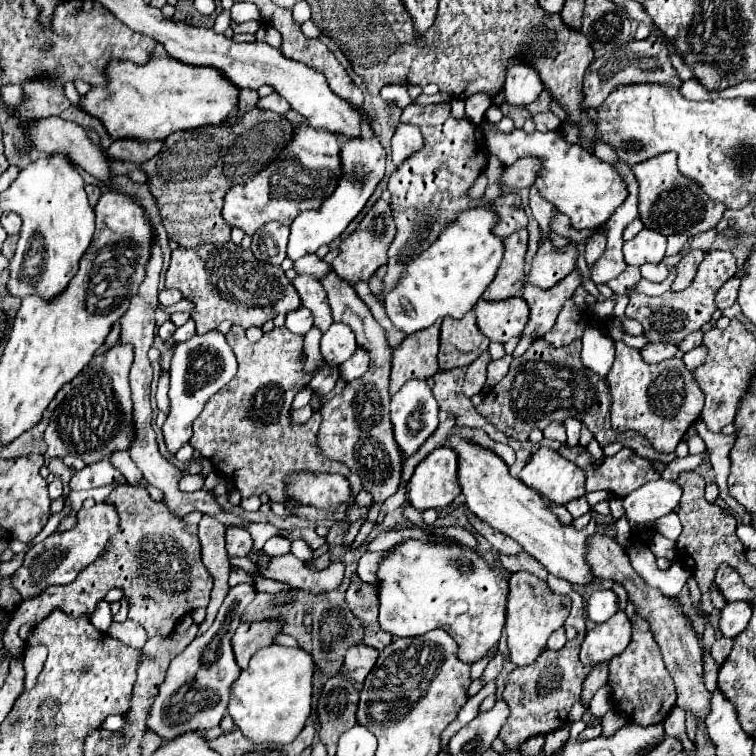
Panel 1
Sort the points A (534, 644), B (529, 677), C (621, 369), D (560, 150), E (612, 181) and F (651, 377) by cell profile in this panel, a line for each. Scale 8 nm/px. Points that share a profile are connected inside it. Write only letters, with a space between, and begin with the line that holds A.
A
B
C F
D E

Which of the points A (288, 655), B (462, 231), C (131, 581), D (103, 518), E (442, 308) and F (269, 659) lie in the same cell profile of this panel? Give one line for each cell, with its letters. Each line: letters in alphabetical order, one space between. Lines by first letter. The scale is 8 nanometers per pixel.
A F
B E
C
D

